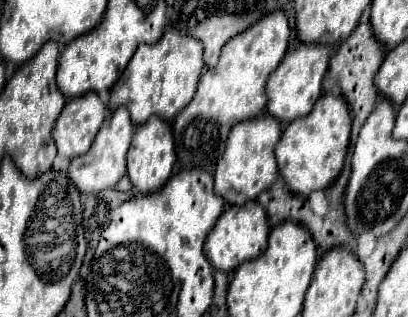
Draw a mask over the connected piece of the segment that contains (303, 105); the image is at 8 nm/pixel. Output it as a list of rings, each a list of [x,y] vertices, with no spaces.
[[[301,42],[297,48],[285,54],[277,70],[267,80],[267,110],[271,116],[275,116],[281,122],[291,122],[295,118],[307,116],[315,102],[321,96],[321,84],[323,76],[329,68],[333,56],[333,48],[325,44],[307,44]]]

